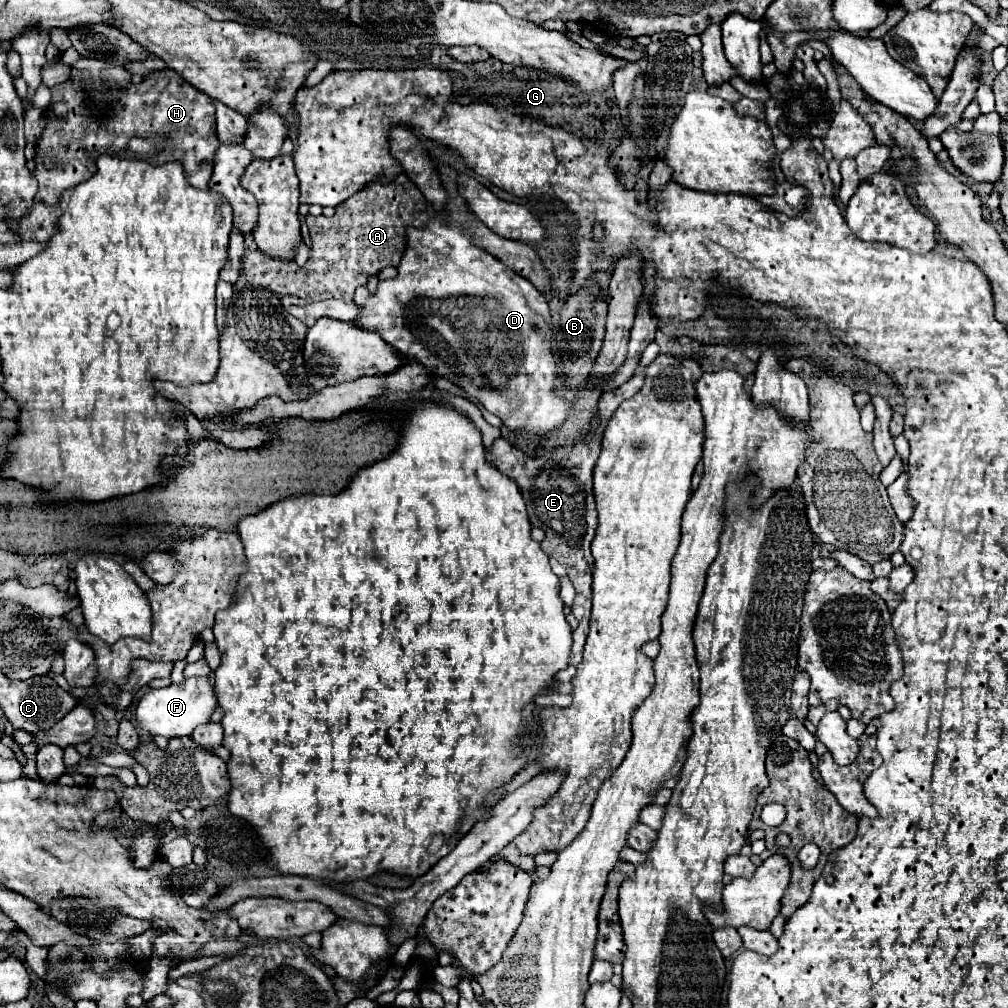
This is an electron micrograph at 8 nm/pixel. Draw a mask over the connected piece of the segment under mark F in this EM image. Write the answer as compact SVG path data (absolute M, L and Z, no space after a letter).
M186 679L184 683L172 683L170 687L164 689L152 689L146 693L136 707L136 721L140 725L140 731L146 733L144 737L154 737L162 735L166 739L174 737L188 737L198 725L206 725L210 721L210 715L214 707L218 705L214 685L210 685L208 679Z

